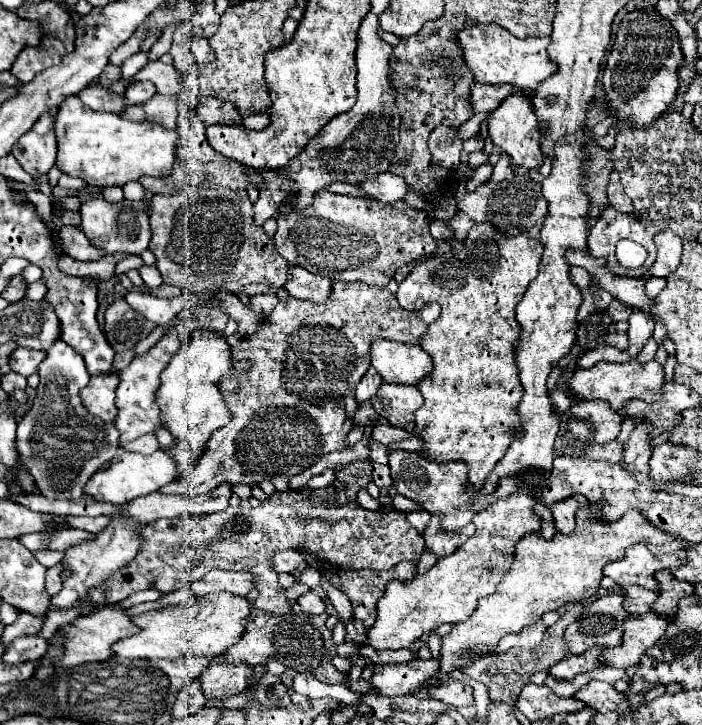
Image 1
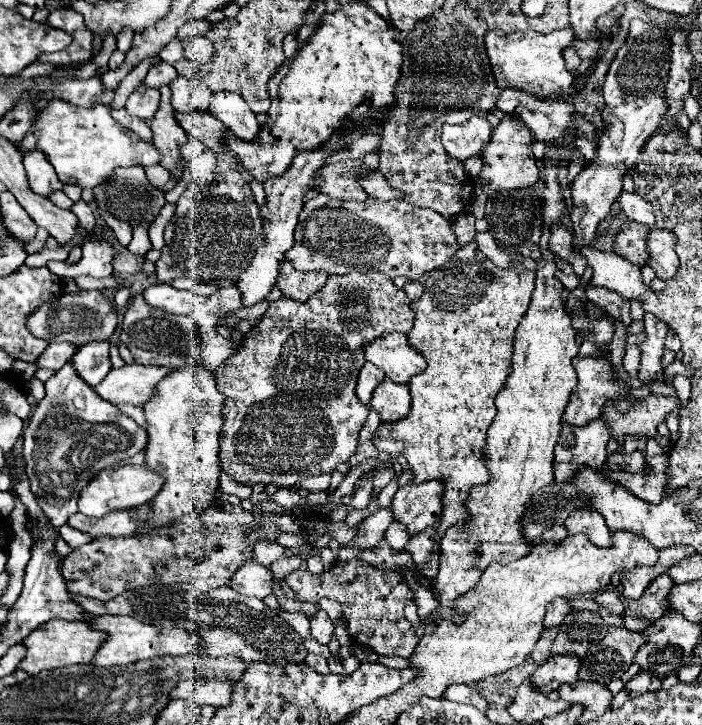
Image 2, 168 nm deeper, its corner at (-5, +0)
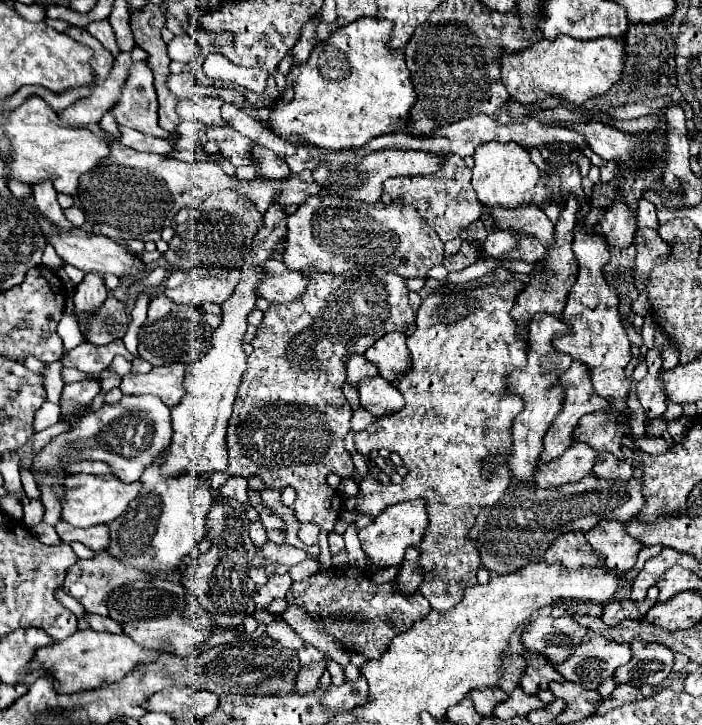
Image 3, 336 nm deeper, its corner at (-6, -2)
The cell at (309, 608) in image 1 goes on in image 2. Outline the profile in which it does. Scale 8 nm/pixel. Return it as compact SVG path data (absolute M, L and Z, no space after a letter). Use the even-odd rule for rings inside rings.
M318 611L312 619L310 619L310 633L312 637L320 643L320 645L328 645L330 637L332 637L332 621L324 611Z

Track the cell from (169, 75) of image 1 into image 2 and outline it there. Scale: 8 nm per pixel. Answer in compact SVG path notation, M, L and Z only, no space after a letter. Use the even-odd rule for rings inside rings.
M178 77L170 83L172 89L172 107L180 113L198 113L208 111L212 91L196 79L190 77Z

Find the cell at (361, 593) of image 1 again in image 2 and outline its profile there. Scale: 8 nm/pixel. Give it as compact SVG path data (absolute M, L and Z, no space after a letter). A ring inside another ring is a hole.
M352 559L348 563L338 561L328 571L318 575L308 569L296 569L286 577L286 585L302 601L320 601L322 597L338 601L352 641L360 647L372 649L378 655L408 659L418 643L414 627L404 617L406 601L412 601L414 593L408 589L398 571L380 571L360 559Z

